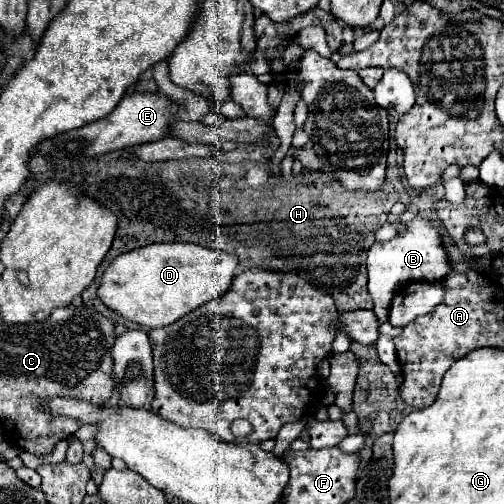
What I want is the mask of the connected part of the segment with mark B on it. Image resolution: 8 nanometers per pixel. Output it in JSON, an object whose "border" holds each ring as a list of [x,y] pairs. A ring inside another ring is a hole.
{"border":[[[414,217],[410,225],[406,225],[404,235],[396,235],[388,243],[374,243],[368,249],[368,291],[374,299],[374,313],[378,315],[378,324],[388,319],[388,309],[394,293],[400,291],[400,285],[408,285],[412,281],[438,281],[448,275],[448,257],[444,253],[444,245],[440,233],[428,219]]]}

